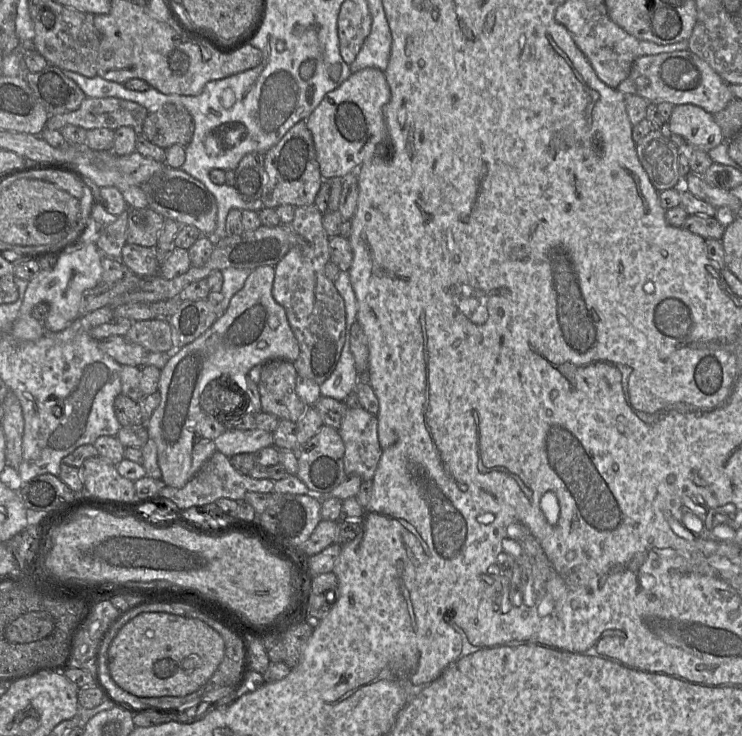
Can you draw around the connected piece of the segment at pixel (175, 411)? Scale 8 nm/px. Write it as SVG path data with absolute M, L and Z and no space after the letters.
M260 266L254 269L247 277L243 288L234 294L227 309L213 325L191 343L175 349L161 369L158 384L160 403L146 422L146 428L149 438L156 443L157 461L166 486L184 487L216 451L215 440L226 431L225 426L200 405L200 397L211 380L220 380L222 376L232 374L249 376L249 371L254 366L274 359L291 362L298 359L300 347L291 330L286 311L272 296L274 278L273 266Z

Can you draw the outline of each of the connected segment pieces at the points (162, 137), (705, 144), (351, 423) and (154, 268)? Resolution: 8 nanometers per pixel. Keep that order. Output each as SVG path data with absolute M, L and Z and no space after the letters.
M169 102L149 112L138 131L163 149L175 144L186 147L193 137L194 121L183 105Z
M696 105L674 106L667 124L672 133L686 140L690 149L708 152L724 142L722 131L713 115Z
M363 407L347 408L338 429L345 446L344 471L372 481L381 458L378 439L378 418Z
M126 243L122 248L122 263L138 277L155 277L159 274L161 254L156 248Z

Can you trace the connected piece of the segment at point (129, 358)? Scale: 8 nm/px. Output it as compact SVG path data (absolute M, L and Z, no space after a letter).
M109 336L97 341L98 347L121 366L142 367L147 351L123 336Z

